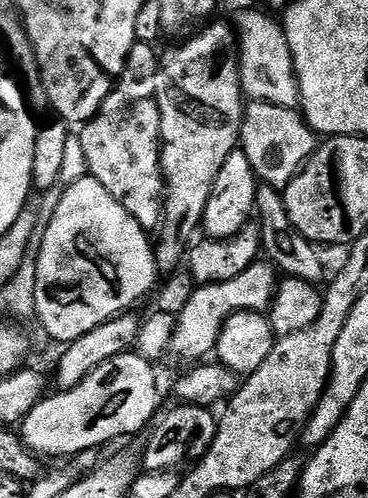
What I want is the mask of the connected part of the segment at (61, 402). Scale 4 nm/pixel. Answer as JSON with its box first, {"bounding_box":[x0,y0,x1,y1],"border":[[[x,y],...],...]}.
{"bounding_box":[18,351,160,459],"border":[[[135,351],[119,353],[114,359],[102,363],[97,369],[90,371],[90,375],[86,375],[86,379],[82,379],[82,383],[78,383],[78,387],[56,391],[53,397],[51,394],[45,396],[44,400],[39,401],[38,404],[24,416],[24,420],[21,421],[18,426],[18,434],[21,441],[23,441],[23,445],[29,452],[35,454],[36,457],[40,459],[45,459],[45,457],[68,457],[68,459],[75,459],[80,453],[99,450],[99,445],[108,445],[111,441],[118,440],[119,437],[128,437],[131,433],[140,433],[144,428],[147,430],[149,426],[153,424],[154,418],[157,416],[156,408],[160,405],[160,385],[156,382],[156,368],[157,366],[153,364],[153,362],[147,361],[147,359],[140,356],[140,354]]]}

